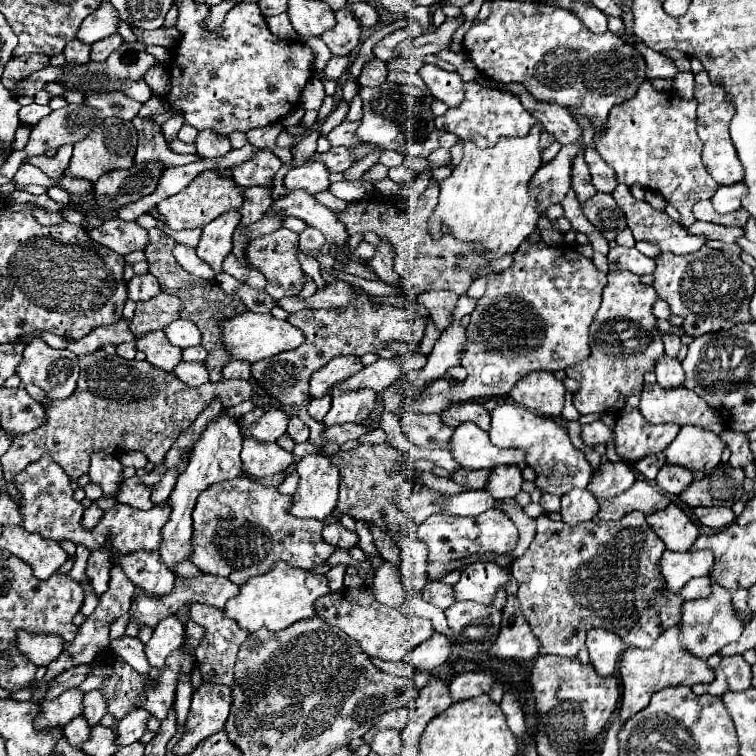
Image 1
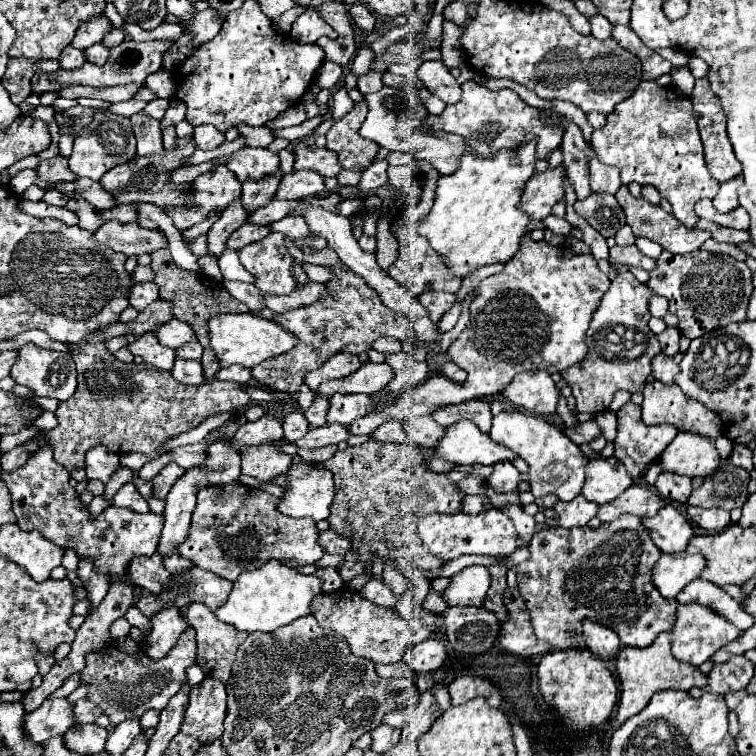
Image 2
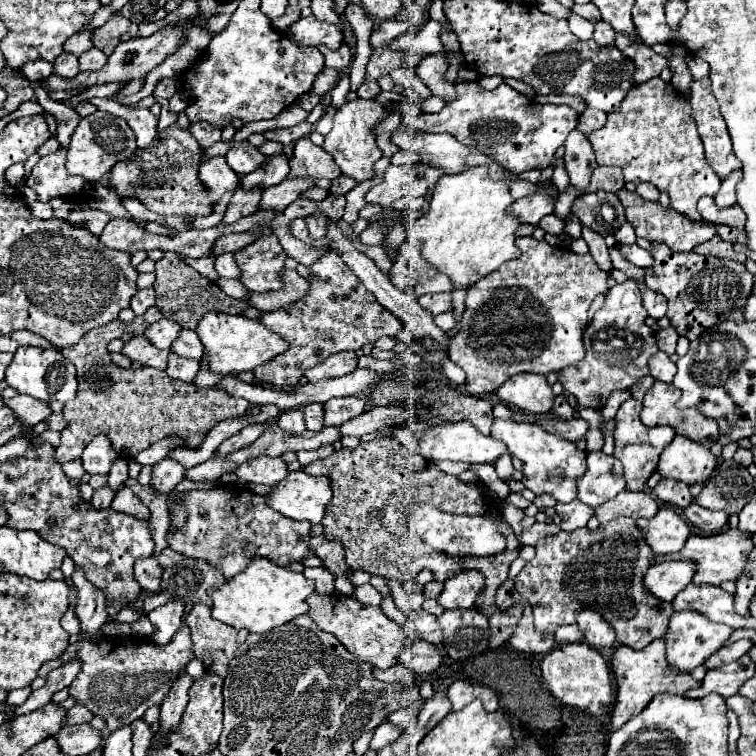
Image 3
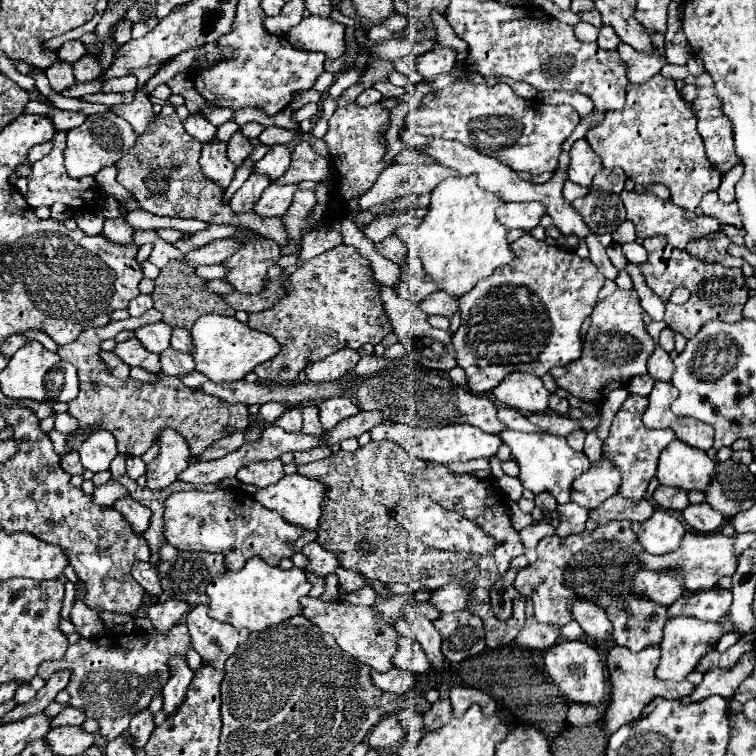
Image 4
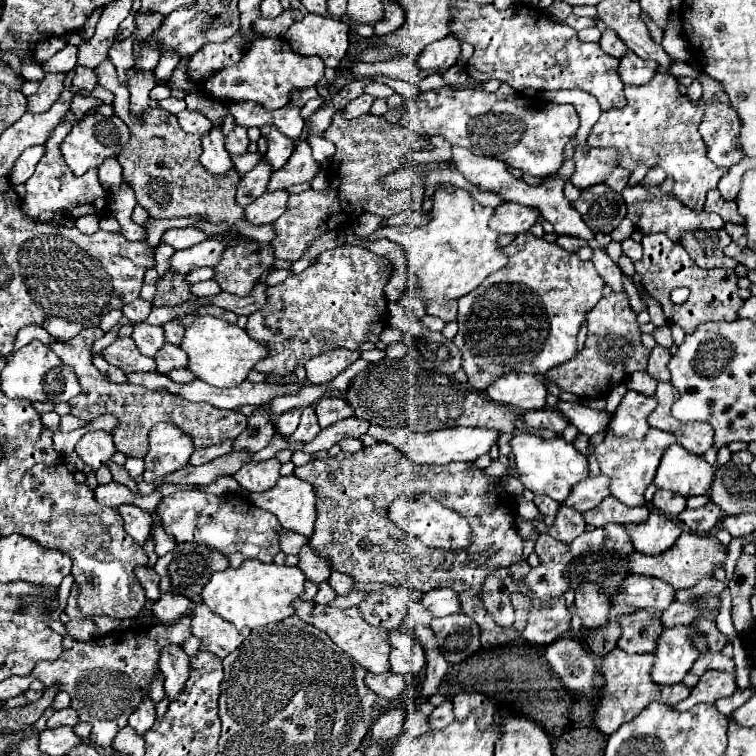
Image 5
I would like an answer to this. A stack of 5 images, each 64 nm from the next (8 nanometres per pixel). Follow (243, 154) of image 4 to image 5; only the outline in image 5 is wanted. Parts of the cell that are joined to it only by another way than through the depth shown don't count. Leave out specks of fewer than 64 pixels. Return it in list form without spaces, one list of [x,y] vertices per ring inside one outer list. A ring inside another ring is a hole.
[[[236,126],[228,138],[226,138],[226,150],[232,154],[232,156],[238,156],[238,154],[246,154],[248,152],[248,136],[246,136],[246,128],[242,126]]]

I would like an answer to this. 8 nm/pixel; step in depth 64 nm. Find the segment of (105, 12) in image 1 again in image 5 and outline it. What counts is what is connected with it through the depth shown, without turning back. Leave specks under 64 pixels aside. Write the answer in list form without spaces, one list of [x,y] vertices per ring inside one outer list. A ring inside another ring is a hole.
[[[66,44],[42,68],[44,72],[70,72],[76,66],[76,60],[78,60],[78,46]]]

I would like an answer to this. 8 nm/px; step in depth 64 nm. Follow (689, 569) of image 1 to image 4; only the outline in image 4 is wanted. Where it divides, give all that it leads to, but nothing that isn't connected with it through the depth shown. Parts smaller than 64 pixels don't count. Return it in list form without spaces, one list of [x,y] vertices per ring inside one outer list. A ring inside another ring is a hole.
[[[664,568],[660,572],[640,570],[634,580],[634,592],[640,592],[658,604],[670,606],[676,596],[684,594],[684,574],[674,568]]]

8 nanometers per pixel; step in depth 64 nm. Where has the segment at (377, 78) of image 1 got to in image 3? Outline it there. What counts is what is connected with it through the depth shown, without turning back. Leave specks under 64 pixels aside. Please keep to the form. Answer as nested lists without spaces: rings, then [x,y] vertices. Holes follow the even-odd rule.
[[[364,80],[362,86],[358,88],[358,96],[360,98],[374,98],[378,92],[380,92],[378,80]]]

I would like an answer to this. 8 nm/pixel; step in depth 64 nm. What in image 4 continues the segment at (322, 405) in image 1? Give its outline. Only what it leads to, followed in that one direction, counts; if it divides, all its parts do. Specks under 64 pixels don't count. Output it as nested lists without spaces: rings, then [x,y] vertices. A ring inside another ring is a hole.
[[[308,404],[302,408],[302,418],[304,418],[304,426],[302,426],[302,432],[308,432],[308,434],[314,434],[314,436],[320,436],[322,426],[320,426],[320,416],[318,416],[318,406],[314,404]]]

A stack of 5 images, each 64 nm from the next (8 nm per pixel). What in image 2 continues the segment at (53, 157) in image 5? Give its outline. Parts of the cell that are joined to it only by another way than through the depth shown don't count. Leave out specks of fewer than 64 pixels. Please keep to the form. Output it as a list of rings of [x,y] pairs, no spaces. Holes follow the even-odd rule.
[[[52,158],[52,160],[42,160],[42,164],[36,168],[38,174],[40,174],[40,180],[38,180],[38,186],[48,190],[50,184],[58,182],[58,180],[76,180],[76,176],[72,176],[72,172],[68,170],[68,164],[66,164],[66,158]]]

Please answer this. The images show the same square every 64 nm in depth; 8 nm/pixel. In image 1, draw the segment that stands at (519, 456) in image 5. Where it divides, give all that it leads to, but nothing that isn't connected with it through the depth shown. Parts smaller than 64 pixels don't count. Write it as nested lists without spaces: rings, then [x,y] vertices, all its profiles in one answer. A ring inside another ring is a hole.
[[[500,400],[498,406],[492,410],[492,428],[490,428],[490,440],[494,446],[502,448],[522,448],[528,452],[528,466],[534,468],[538,474],[536,478],[536,494],[556,494],[562,496],[564,492],[570,492],[572,488],[586,488],[590,482],[590,462],[586,456],[572,446],[568,432],[556,424],[552,418],[544,418],[534,414],[532,410],[510,402]]]

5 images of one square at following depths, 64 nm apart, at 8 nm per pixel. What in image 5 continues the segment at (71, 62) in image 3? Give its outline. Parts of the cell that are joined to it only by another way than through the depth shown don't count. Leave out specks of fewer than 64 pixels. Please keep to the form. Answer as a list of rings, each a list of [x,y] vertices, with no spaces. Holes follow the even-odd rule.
[[[50,72],[42,80],[38,92],[34,96],[28,96],[28,110],[30,112],[46,112],[62,94],[66,80],[66,72]]]

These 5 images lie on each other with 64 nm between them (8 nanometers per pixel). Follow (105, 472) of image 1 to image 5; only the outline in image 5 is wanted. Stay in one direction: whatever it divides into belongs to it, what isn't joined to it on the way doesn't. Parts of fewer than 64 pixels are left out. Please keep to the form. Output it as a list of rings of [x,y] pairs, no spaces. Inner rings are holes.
[[[104,430],[84,434],[80,438],[80,442],[76,444],[74,450],[84,460],[84,464],[90,466],[92,470],[98,470],[102,466],[108,466],[108,460],[116,452],[112,434],[110,432],[104,432]]]

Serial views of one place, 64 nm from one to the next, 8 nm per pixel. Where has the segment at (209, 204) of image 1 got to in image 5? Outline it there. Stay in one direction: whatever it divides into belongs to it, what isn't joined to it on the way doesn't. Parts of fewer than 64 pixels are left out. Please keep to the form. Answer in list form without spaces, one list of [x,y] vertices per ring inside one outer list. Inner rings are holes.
[[[218,126],[212,128],[208,136],[202,138],[200,162],[214,176],[226,176],[234,168],[232,158],[228,156],[228,150],[224,148],[224,136],[220,134]]]

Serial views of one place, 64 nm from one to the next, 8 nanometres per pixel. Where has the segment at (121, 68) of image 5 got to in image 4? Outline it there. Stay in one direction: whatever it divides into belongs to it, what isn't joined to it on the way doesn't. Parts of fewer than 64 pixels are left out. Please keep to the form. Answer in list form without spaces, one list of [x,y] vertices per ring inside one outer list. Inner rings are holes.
[[[150,18],[146,22],[139,22],[134,24],[132,28],[132,39],[142,38],[150,32],[157,24],[159,23],[158,19]],[[124,76],[120,79],[110,79],[103,82],[103,93],[122,93],[135,91],[137,88],[137,79],[131,79],[130,76]]]

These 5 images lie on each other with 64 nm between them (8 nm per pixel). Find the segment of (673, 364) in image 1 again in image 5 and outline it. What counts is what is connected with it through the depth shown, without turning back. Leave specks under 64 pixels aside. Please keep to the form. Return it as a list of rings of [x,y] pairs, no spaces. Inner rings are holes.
[[[656,344],[654,350],[652,350],[652,354],[650,354],[646,372],[648,372],[654,380],[658,380],[658,382],[670,382],[668,362],[670,362],[670,352],[668,352],[664,346]]]

